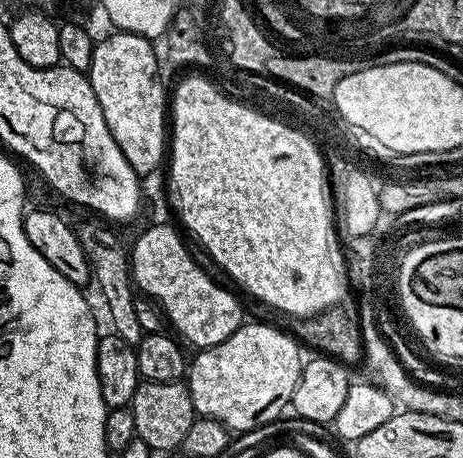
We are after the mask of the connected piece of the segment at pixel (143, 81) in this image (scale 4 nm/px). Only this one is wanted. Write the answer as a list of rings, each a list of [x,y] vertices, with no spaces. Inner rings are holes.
[[[110,33],[114,34],[95,45],[88,77],[112,140],[116,140],[135,172],[146,176],[161,162],[163,165],[168,154],[168,94],[162,91],[158,79],[160,58],[154,55],[155,43],[151,39],[139,34]]]

